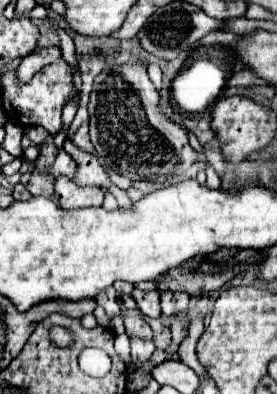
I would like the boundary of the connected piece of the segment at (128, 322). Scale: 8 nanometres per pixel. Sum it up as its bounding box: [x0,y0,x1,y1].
[123,309,153,339]

